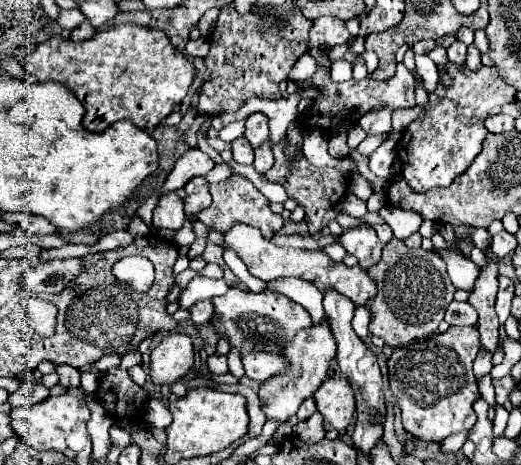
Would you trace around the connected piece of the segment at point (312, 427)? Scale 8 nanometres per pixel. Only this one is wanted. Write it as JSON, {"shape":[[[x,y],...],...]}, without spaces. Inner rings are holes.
{"shape":[[[315,412],[313,416],[309,416],[303,422],[297,422],[293,426],[293,434],[297,438],[301,438],[307,444],[315,444],[319,440],[325,438],[325,430],[323,430],[323,416],[319,412]]]}

